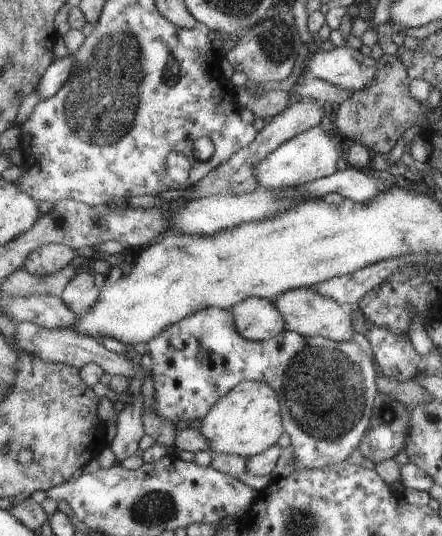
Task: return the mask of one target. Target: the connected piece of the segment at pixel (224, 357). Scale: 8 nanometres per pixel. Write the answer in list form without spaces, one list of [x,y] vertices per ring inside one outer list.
[[[213,306],[203,308],[203,310],[185,316],[185,318],[178,320],[177,323],[170,324],[169,327],[163,328],[159,335],[154,336],[153,339],[146,342],[145,346],[150,350],[149,357],[151,358],[150,370],[153,380],[153,400],[155,400],[155,414],[159,414],[161,418],[167,418],[169,422],[176,423],[179,420],[185,423],[193,420],[200,421],[205,418],[210,408],[214,406],[218,399],[225,396],[237,383],[242,381],[259,381],[263,384],[268,384],[279,396],[279,404],[282,405],[282,418],[285,425],[285,431],[289,436],[290,446],[293,448],[293,464],[297,469],[301,468],[323,468],[331,466],[331,464],[341,463],[345,461],[350,452],[357,447],[359,440],[361,440],[367,426],[369,426],[369,418],[374,407],[374,398],[377,394],[375,390],[375,376],[377,369],[373,359],[370,359],[357,343],[351,342],[335,342],[334,340],[327,340],[322,336],[301,336],[299,333],[293,331],[279,332],[277,336],[264,341],[251,341],[245,337],[239,336],[237,330],[234,328],[234,314],[228,309],[214,308]]]

